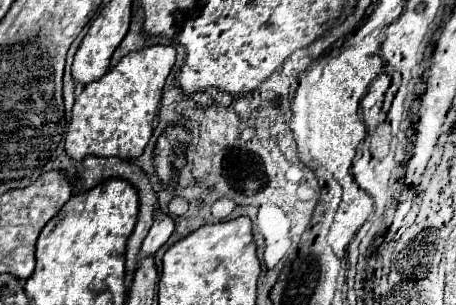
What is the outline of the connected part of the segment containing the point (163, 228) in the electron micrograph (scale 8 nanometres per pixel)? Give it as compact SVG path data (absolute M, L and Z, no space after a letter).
M158 210L156 220L154 220L154 224L152 224L152 228L150 228L144 244L142 244L142 250L140 250L138 260L142 260L144 256L154 254L170 238L172 230L174 230L174 220L164 210Z

